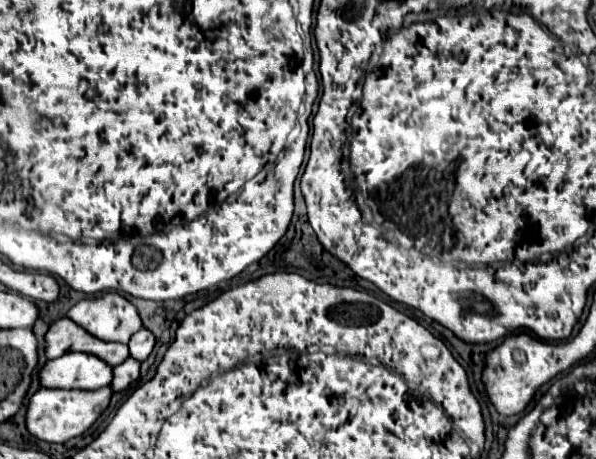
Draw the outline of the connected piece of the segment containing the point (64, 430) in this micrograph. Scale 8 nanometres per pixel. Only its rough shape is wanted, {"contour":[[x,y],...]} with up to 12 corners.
{"contour":[[37,390],[27,430],[45,442],[81,436],[109,406],[99,390]]}

